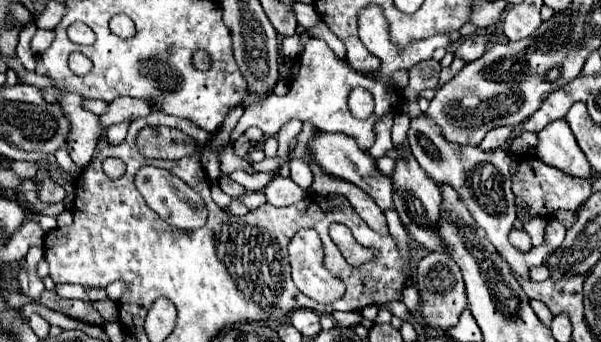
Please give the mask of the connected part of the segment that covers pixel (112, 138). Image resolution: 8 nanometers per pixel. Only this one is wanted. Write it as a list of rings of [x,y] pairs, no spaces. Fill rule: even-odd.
[[[123,121],[123,123],[111,125],[111,127],[105,131],[105,135],[107,135],[107,141],[109,141],[111,145],[119,145],[119,143],[125,139],[127,131],[129,131],[129,123]]]

